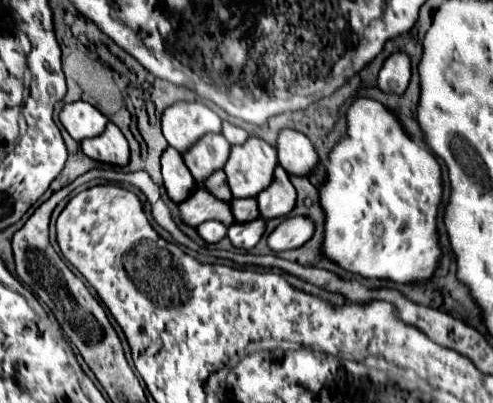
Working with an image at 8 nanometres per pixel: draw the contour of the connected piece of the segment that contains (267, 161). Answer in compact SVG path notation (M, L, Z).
M251 135L249 141L245 141L243 145L233 145L231 147L231 155L229 155L223 171L227 173L233 197L257 197L257 193L261 193L261 189L265 189L269 185L269 181L273 179L273 169L275 167L277 167L275 147L271 147L269 143L265 143L259 137Z

